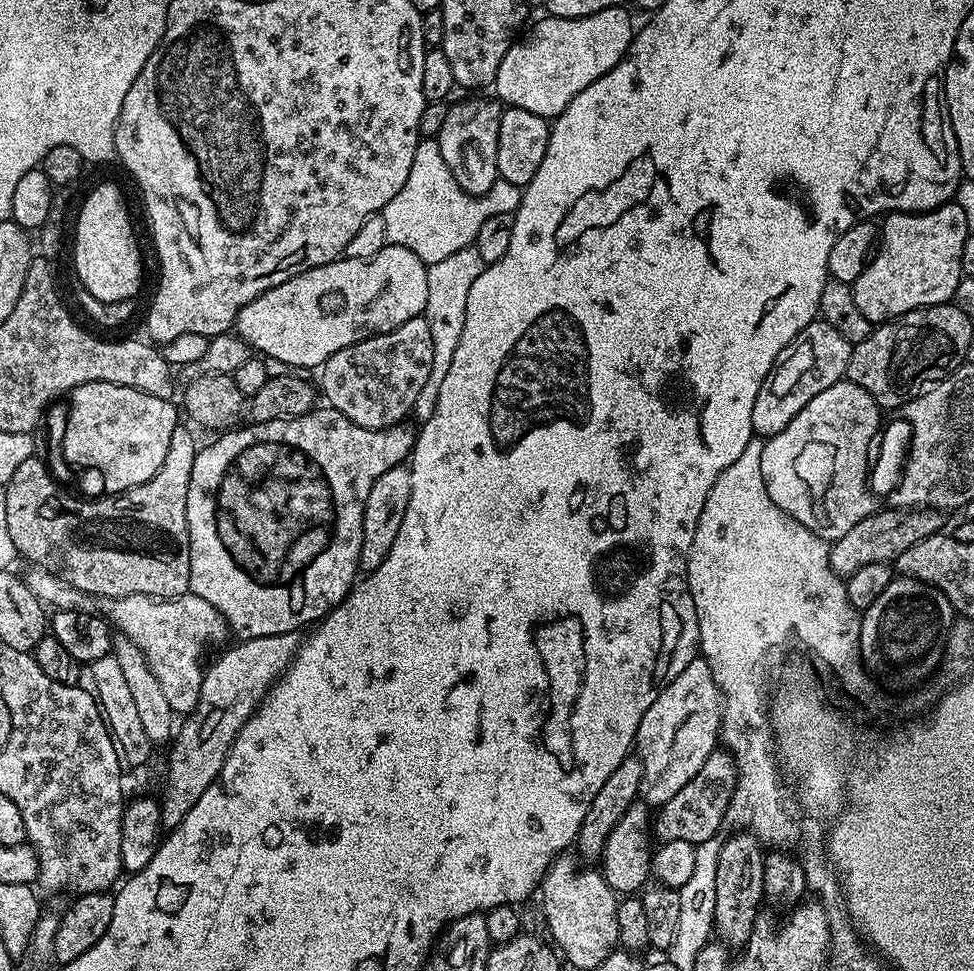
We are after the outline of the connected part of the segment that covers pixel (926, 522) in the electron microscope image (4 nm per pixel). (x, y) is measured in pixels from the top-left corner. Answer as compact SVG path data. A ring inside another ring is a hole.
M881 507L871 512L862 522L858 522L842 538L831 541L828 557L837 576L847 578L862 566L884 564L895 561L902 550L910 550L914 542L922 542L922 538L930 538L941 531L945 513L934 508L893 508Z

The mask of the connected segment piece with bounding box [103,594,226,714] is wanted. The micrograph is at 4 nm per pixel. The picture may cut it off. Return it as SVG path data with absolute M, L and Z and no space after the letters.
M130 594L129 596L117 596L103 601L103 615L110 621L111 627L119 635L130 638L138 650L146 658L150 670L154 672L154 678L158 678L158 686L162 686L162 694L166 702L170 702L170 710L174 714L187 714L194 710L198 700L202 678L205 669L200 668L200 655L204 652L204 643L212 640L220 631L225 631L226 621L221 612L217 612L206 598L195 594L185 594L175 598L161 598L158 596L147 596L146 594Z

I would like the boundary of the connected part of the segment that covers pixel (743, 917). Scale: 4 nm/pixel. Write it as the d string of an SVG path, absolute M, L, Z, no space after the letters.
M736 830L733 836L721 843L718 850L718 870L714 878L714 914L712 926L715 935L729 949L739 950L750 938L756 917L761 913L760 903L765 903L764 857L765 849L751 831Z

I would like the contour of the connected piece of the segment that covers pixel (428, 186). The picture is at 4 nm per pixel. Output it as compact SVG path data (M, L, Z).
M421 139L418 150L414 150L414 162L410 165L406 186L402 186L402 190L398 190L384 207L386 238L389 244L414 250L426 265L442 262L442 258L450 258L450 254L458 254L458 250L473 247L486 218L494 218L494 214L515 213L520 205L521 191L521 185L496 179L484 195L470 195L455 181L454 174L446 166L438 140Z

